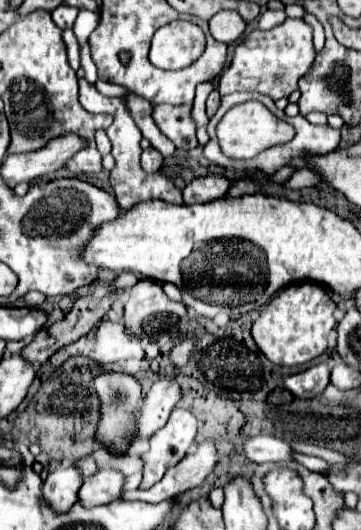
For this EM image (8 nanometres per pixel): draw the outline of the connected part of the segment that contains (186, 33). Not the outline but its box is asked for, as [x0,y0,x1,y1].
[149,21,205,70]

